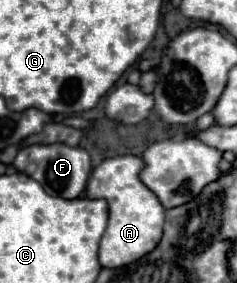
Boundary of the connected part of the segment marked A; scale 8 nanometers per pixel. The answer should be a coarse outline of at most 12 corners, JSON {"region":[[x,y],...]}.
{"region":[[136,155],[102,161],[86,197],[106,199],[100,265],[154,251],[164,207]]}

